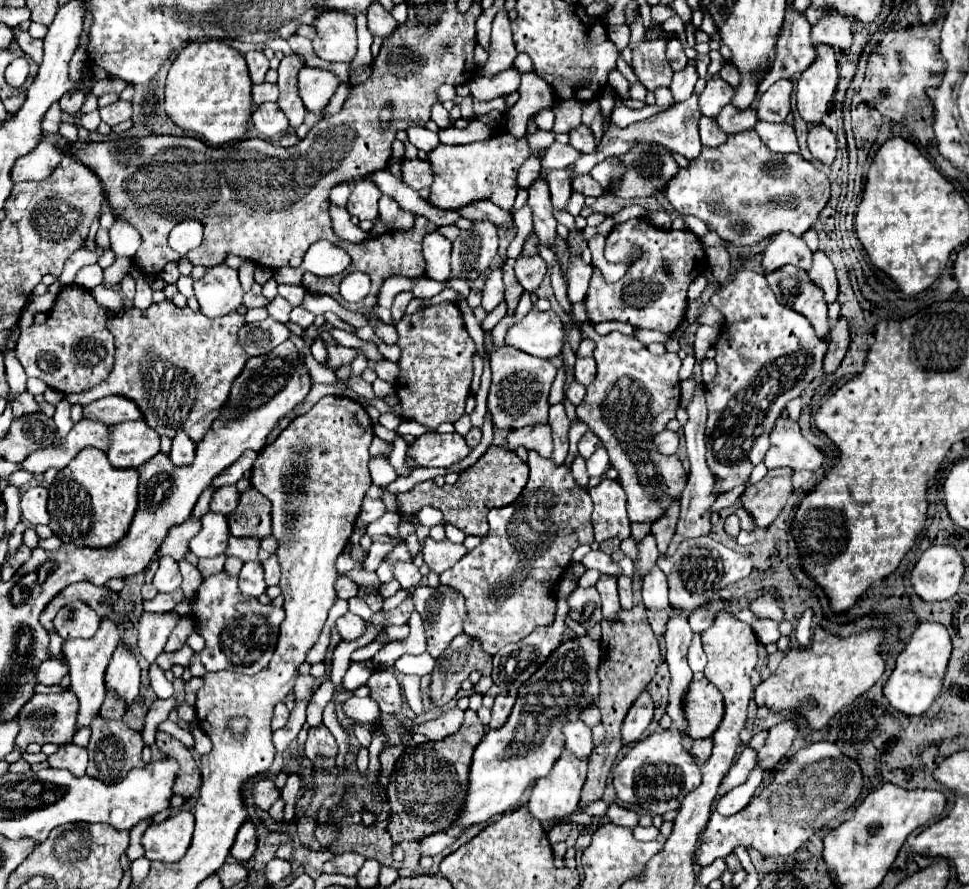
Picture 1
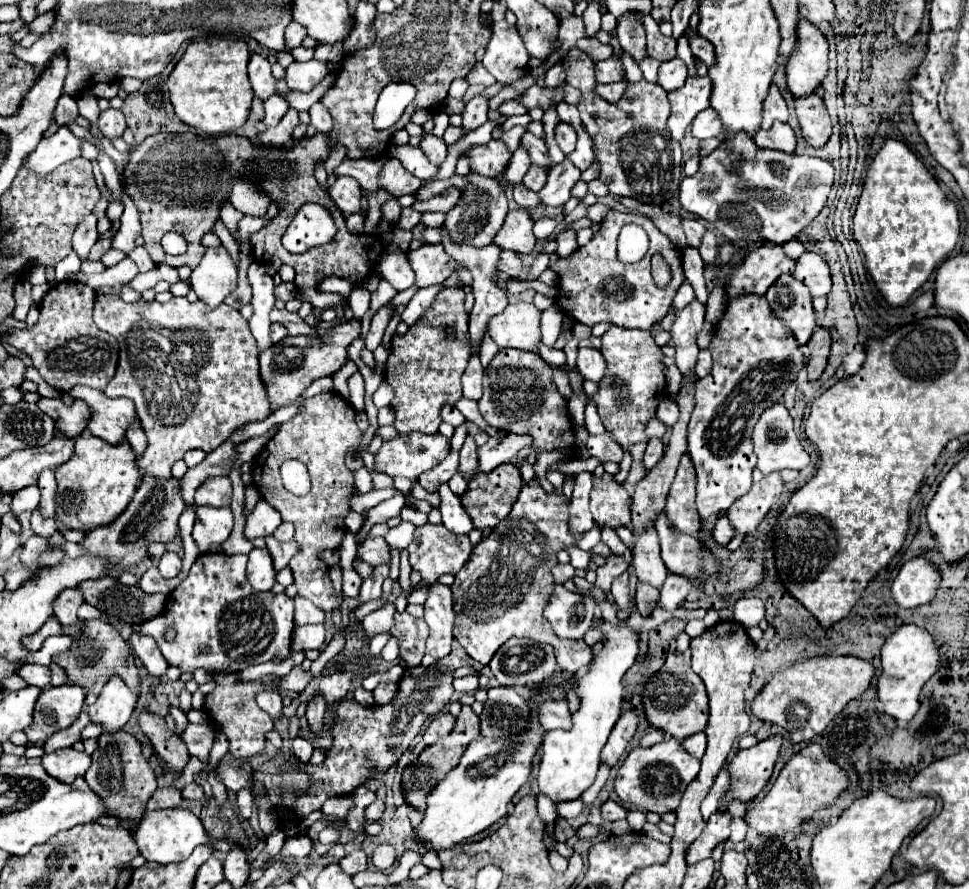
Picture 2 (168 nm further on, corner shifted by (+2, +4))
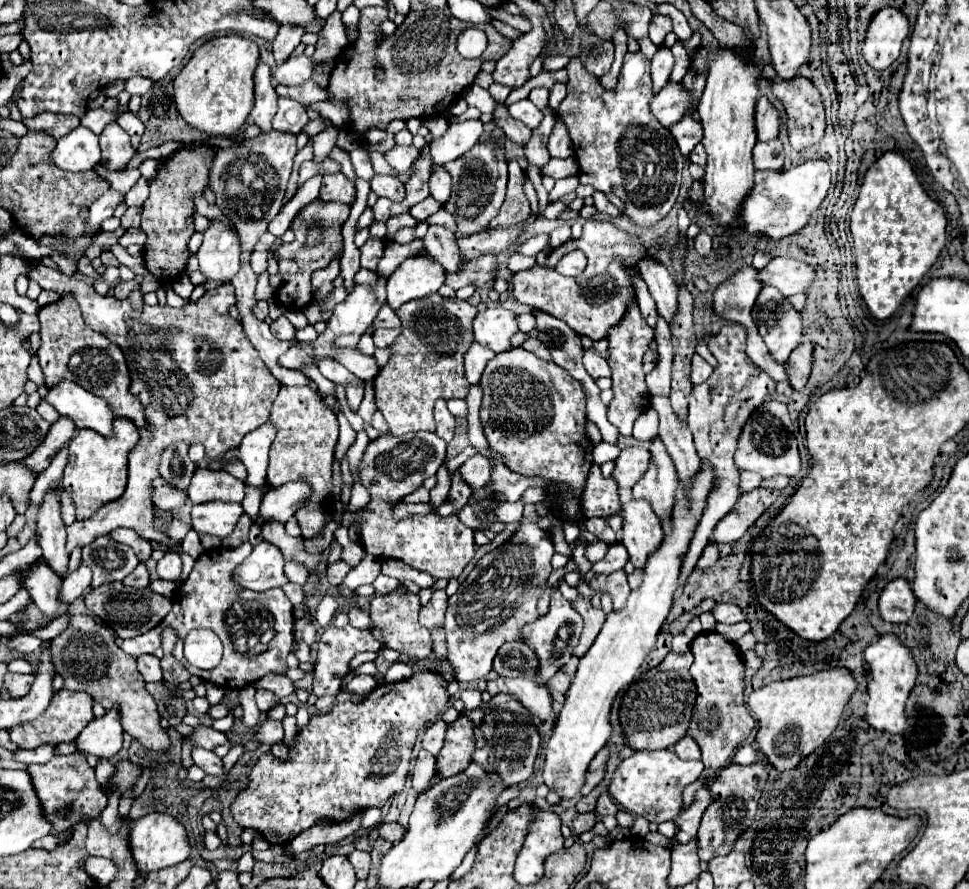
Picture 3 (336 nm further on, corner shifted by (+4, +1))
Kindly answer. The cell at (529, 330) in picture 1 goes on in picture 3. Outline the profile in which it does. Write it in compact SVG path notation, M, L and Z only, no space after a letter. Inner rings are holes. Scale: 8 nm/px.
M488 306L474 318L474 338L492 352L504 352L510 348L510 336L518 332L516 314L502 306Z

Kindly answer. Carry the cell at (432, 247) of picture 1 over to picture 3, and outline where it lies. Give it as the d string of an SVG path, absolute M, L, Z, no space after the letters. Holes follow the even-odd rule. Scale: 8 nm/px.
M408 258L388 278L388 306L400 308L408 300L438 292L446 272L432 258Z

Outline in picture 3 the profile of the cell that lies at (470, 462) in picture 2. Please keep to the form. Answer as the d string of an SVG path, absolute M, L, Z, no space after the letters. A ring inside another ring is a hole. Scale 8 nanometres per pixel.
M458 472L452 478L452 488L448 494L448 504L442 504L438 508L440 516L452 516L456 514L462 506L468 504L468 498L472 496L472 490L466 486L466 482L462 482L462 478L458 478Z

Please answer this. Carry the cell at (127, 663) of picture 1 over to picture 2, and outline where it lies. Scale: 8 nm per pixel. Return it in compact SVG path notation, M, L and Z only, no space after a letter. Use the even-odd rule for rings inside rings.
M112 675L104 685L102 693L98 695L94 705L88 705L86 711L92 723L102 723L104 731L118 731L130 719L136 707L138 695L132 691L122 677Z

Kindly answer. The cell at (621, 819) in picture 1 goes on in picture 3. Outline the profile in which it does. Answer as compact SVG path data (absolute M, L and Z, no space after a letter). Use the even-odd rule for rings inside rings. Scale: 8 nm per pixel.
M604 792L604 794L600 794L600 798L598 798L598 802L596 802L596 814L600 814L600 816L608 816L608 814L616 814L618 812L618 808L616 808L616 804L612 802L612 798L610 798L610 794L608 792Z

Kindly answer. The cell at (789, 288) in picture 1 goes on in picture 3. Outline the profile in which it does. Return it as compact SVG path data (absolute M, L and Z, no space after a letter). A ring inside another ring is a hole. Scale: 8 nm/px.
M762 288L754 308L752 320L776 362L786 362L790 352L800 344L802 320L782 294L774 288Z

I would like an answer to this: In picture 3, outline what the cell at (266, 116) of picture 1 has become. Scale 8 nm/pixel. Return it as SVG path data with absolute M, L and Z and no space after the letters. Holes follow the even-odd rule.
M278 98L278 112L272 122L274 130L298 136L306 124L308 124L308 114L300 102L290 98Z

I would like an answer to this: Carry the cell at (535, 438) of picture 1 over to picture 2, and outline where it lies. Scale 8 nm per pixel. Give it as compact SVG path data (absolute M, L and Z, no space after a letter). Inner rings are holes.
M500 433L500 437L490 437L488 443L484 443L478 449L478 459L480 459L478 469L488 473L502 463L510 463L526 447L532 447L532 435Z

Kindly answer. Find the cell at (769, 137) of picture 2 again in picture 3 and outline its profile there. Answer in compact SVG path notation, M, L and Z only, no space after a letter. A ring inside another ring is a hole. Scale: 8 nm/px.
M778 138L770 142L758 142L754 146L754 168L756 170L780 170L782 164L784 164L784 150Z

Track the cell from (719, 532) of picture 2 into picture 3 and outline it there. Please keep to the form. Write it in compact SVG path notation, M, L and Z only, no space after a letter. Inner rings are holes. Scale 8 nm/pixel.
M708 544L708 546L704 548L704 552L702 552L702 556L700 556L698 564L696 564L696 570L706 570L706 568L714 566L714 562L716 562L716 560L718 560L718 546Z

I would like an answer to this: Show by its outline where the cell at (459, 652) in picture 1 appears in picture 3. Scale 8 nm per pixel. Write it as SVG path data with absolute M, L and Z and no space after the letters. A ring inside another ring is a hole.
M426 670L426 672L414 674L414 676L408 678L408 680L400 680L400 682L392 682L392 684L384 682L384 684L376 686L368 696L364 696L364 700L358 702L358 704L354 704L354 702L340 702L340 704L336 704L328 714L316 714L316 716L312 716L310 722L298 732L298 736L296 736L296 740L294 740L294 746L288 750L288 758L286 758L286 760L276 758L272 752L260 754L258 762L254 764L254 768L252 768L250 774L248 774L248 786L246 786L242 792L238 792L236 800L234 800L232 806L230 806L230 812L232 812L234 820L236 820L240 826L244 826L244 828L254 828L254 830L258 830L270 844L288 844L288 842L290 842L292 838L296 838L302 830L314 826L318 820L328 820L328 822L334 822L334 824L336 824L336 822L350 820L356 812L362 812L362 810L366 810L366 808L370 808L370 806L382 808L390 796L394 796L396 792L402 792L402 790L404 790L404 782L406 782L408 766L410 766L410 754L412 754L412 748L414 748L414 744L416 744L418 732L420 732L420 728L424 728L428 722L434 722L434 720L438 718L438 714L444 710L444 706L446 706L446 702L448 702L446 686L448 686L448 682L446 682L440 674Z

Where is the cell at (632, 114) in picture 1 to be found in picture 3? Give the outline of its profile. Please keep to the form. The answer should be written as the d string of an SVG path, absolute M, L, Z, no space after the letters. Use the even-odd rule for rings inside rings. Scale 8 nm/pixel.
M668 82L664 86L664 90L660 90L652 98L650 112L662 126L670 128L674 122L678 122L684 114L690 112L690 108L688 108L690 100L692 100L692 94L682 90L682 84Z

